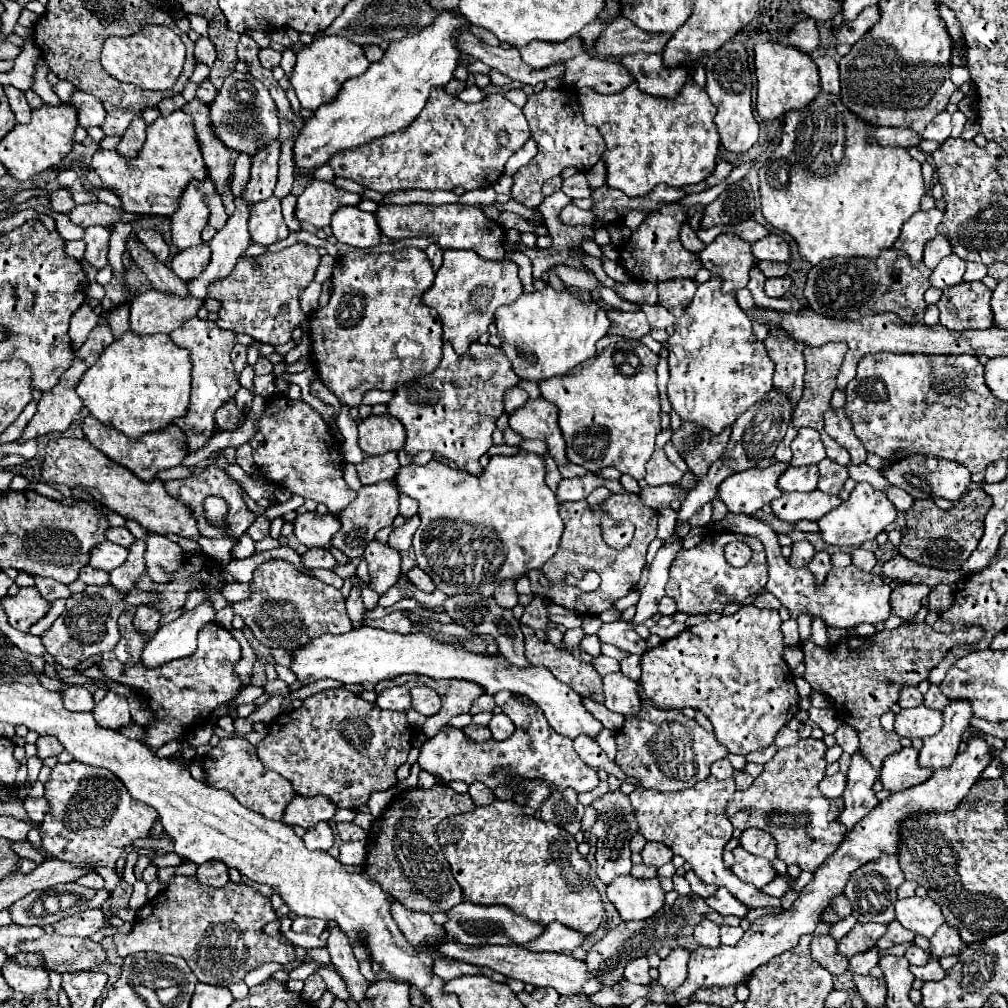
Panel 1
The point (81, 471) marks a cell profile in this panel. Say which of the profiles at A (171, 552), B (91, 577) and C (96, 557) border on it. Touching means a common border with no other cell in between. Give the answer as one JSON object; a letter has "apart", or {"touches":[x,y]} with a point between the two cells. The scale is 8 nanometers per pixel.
{"A":{"touches":[159,532]},"B":"apart","C":"apart"}

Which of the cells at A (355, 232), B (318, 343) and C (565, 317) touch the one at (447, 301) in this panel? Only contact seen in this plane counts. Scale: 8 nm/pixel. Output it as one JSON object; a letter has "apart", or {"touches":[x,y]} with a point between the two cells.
{"A":"apart","B":{"touches":[433,308]},"C":{"touches":[505,304]}}

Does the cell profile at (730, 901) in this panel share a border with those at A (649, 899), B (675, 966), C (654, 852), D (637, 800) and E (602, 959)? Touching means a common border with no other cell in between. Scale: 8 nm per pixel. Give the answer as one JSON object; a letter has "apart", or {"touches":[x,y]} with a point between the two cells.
{"A":"apart","B":"apart","C":"apart","D":{"touches":[735,896]},"E":{"touches":[719,912]}}

